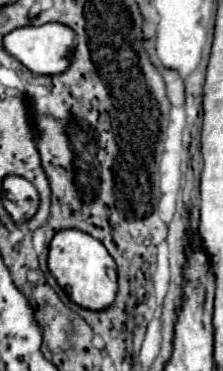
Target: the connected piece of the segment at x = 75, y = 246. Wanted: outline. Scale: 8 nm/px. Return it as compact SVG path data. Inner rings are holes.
M61 230L55 234L49 246L49 270L59 282L59 286L69 294L69 298L87 310L105 310L113 304L117 294L115 280L115 260L107 252L107 248L81 230Z

